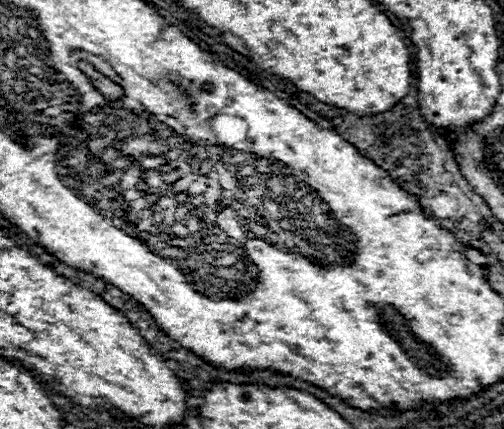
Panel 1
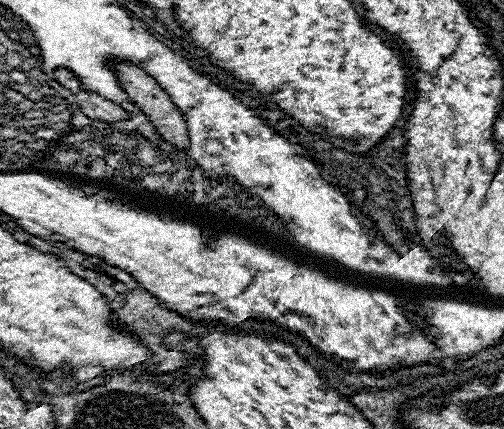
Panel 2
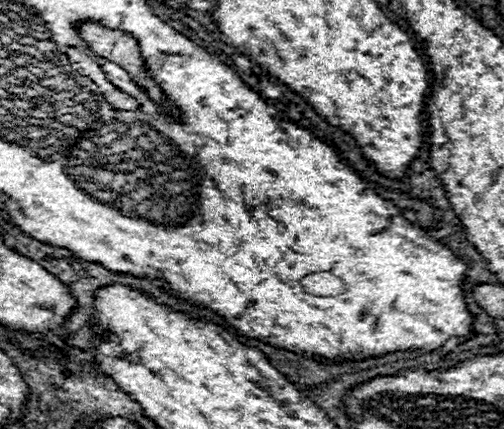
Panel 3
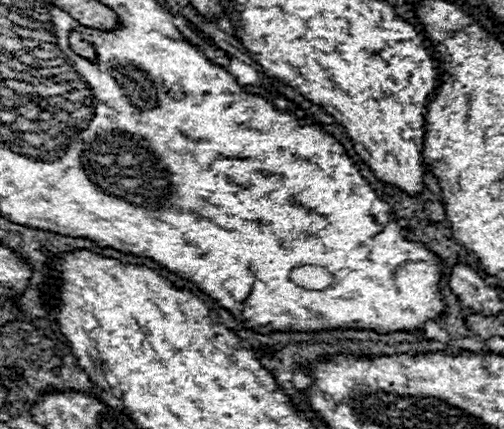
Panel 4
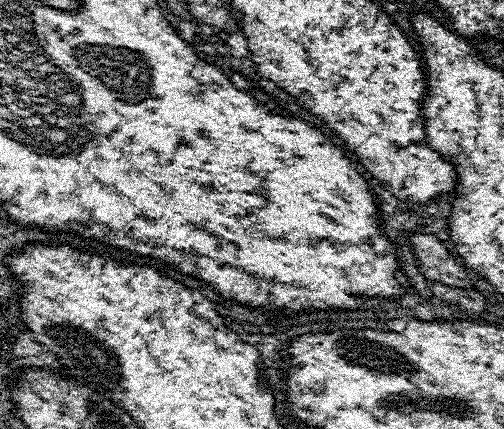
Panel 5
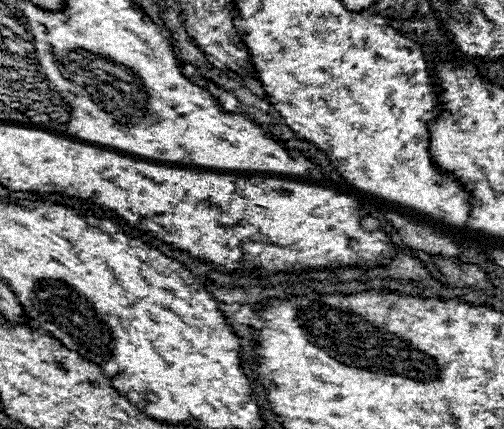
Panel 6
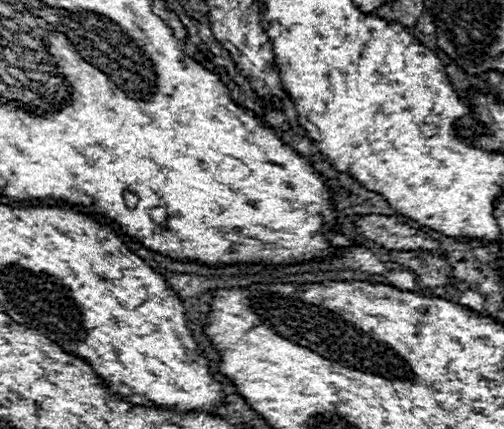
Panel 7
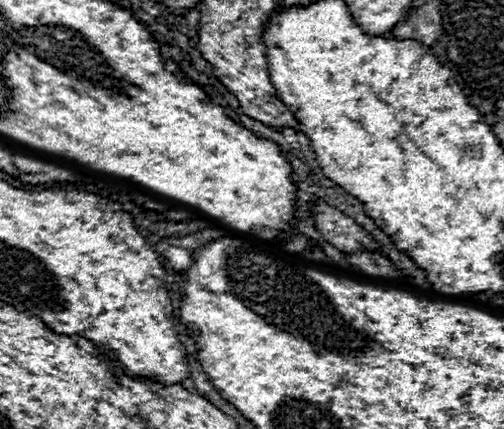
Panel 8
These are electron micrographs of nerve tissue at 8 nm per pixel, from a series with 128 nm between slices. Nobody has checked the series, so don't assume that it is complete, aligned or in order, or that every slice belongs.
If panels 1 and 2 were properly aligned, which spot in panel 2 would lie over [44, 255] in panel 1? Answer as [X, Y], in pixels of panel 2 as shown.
[37, 241]

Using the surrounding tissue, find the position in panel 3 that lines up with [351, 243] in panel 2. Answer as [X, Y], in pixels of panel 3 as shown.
[375, 213]

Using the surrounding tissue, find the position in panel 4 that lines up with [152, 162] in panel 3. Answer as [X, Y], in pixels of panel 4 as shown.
[149, 168]

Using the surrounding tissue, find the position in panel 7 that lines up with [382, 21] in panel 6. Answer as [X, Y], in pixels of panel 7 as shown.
[387, 16]

